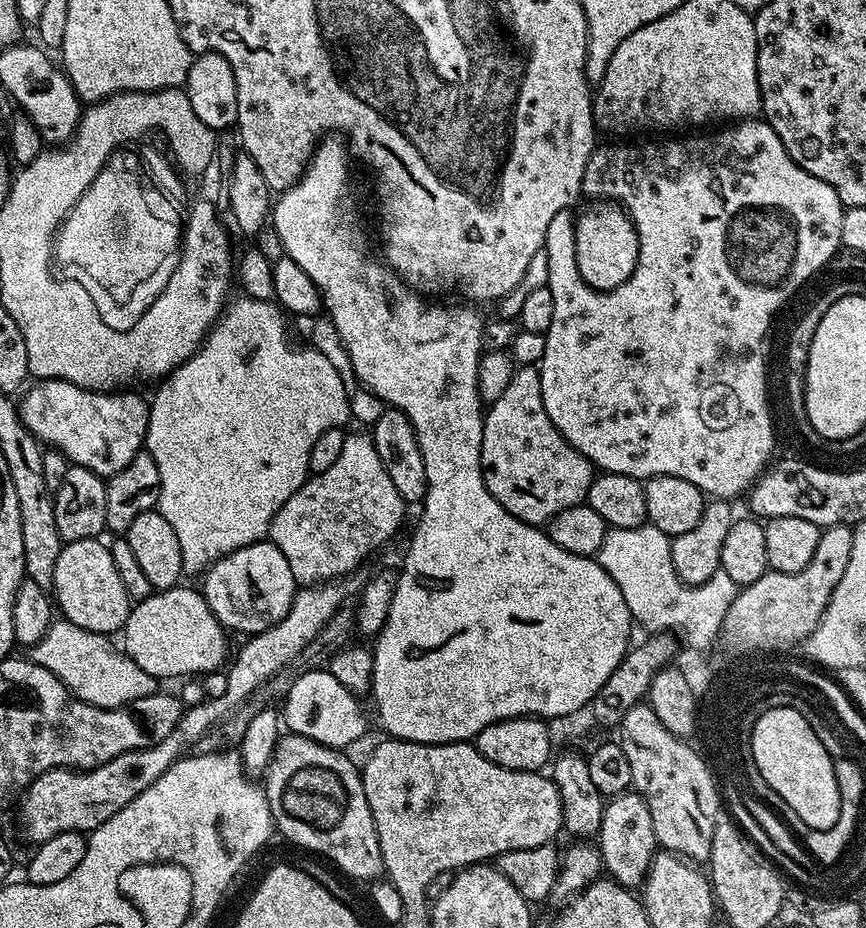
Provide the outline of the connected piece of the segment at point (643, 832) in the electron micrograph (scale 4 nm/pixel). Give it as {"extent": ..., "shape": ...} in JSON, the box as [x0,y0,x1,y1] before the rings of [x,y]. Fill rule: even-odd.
{"extent":[598,790,658,890],"shape":[[[629,790],[620,796],[611,797],[605,803],[602,826],[598,833],[598,847],[603,867],[611,879],[629,890],[639,889],[643,885],[644,880],[648,877],[652,858],[658,851],[658,845],[654,838],[654,821],[650,818],[650,806],[646,806],[644,799],[635,790]]]}

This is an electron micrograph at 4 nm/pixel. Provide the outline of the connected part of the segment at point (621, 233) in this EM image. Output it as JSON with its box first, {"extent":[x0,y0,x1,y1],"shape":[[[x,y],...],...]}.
{"extent":[572,202,640,291],"shape":[[[596,202],[581,217],[575,219],[572,243],[579,273],[591,288],[600,291],[616,289],[628,280],[636,268],[640,243],[636,228],[627,213],[615,203]]]}

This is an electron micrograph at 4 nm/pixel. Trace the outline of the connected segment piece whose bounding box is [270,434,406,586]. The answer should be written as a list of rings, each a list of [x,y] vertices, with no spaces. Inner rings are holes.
[[[348,434],[345,435],[342,442],[342,454],[334,461],[334,466],[330,466],[330,470],[325,472],[309,475],[302,487],[286,502],[286,506],[282,506],[282,510],[278,510],[278,514],[274,514],[270,540],[271,543],[278,546],[278,550],[282,550],[286,562],[290,562],[290,574],[294,574],[297,585],[319,584],[326,580],[335,580],[355,573],[357,571],[355,568],[367,558],[368,552],[382,547],[399,530],[400,523],[404,520],[404,508],[406,508],[406,501],[398,494],[394,482],[390,482],[390,474],[386,474],[386,470],[382,466],[382,458],[378,458],[378,450],[374,446],[371,435],[352,436],[352,434]]]

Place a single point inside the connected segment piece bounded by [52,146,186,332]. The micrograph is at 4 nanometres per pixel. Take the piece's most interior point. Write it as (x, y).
(120, 241)

